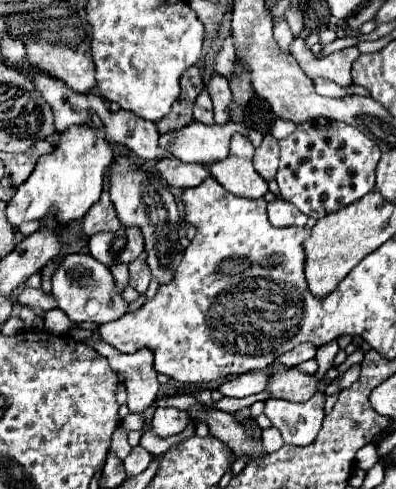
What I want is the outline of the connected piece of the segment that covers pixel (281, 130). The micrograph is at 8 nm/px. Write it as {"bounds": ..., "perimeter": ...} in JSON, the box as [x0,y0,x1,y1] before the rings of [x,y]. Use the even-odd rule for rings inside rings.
{"bounds":[271,117,299,141],"perimeter":[[[277,117],[277,119],[275,119],[275,123],[273,123],[273,127],[271,127],[271,135],[273,135],[277,141],[281,141],[281,139],[289,137],[289,135],[291,135],[291,133],[293,133],[297,127],[299,127],[297,123]]]}

